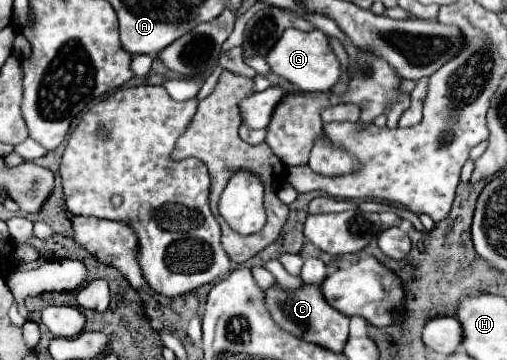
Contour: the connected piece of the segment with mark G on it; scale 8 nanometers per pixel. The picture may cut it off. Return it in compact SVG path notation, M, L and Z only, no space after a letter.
M296 28L284 30L280 40L268 50L266 62L278 78L292 82L300 92L326 92L340 80L340 62L328 46L326 34L320 30L302 32Z

